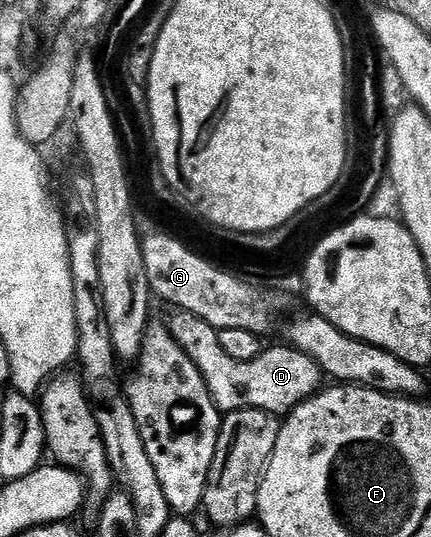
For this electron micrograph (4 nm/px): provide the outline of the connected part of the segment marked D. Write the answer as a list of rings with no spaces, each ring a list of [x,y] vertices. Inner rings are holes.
[[[178,310],[170,313],[171,337],[189,354],[193,366],[201,370],[205,378],[205,386],[219,407],[220,413],[236,412],[242,408],[256,408],[272,412],[277,417],[290,414],[298,404],[304,404],[309,397],[320,391],[325,375],[317,361],[301,353],[292,346],[285,348],[264,347],[253,361],[238,361],[229,358],[218,342],[219,329],[209,326],[197,314],[189,314]],[[323,380],[323,382],[322,382]],[[320,383],[320,384],[319,384]]]

